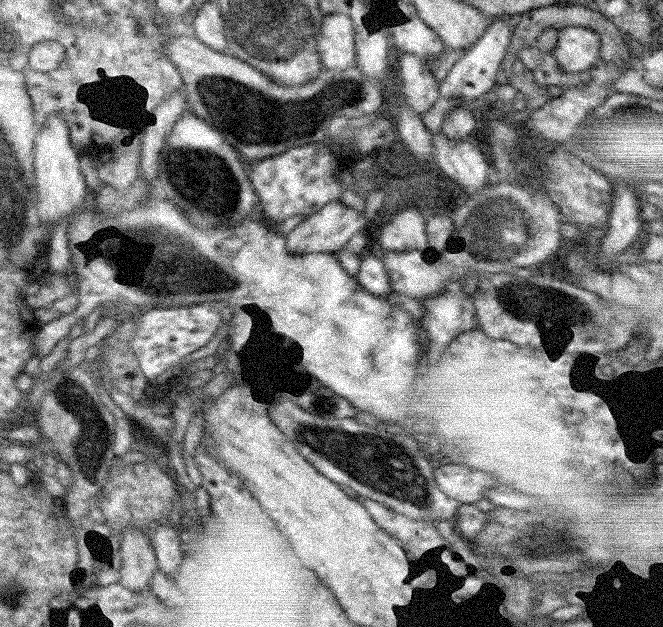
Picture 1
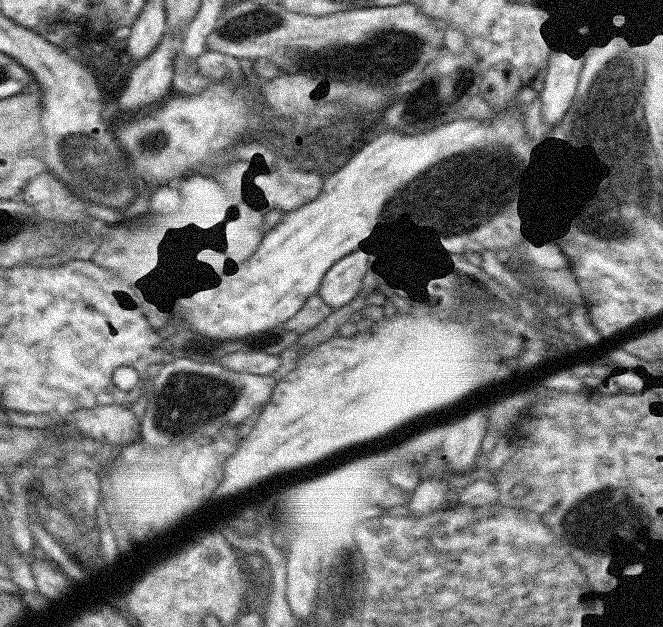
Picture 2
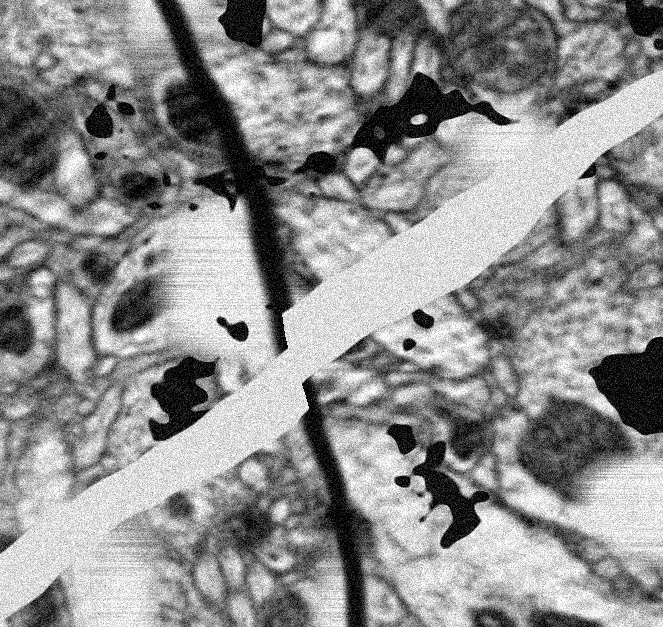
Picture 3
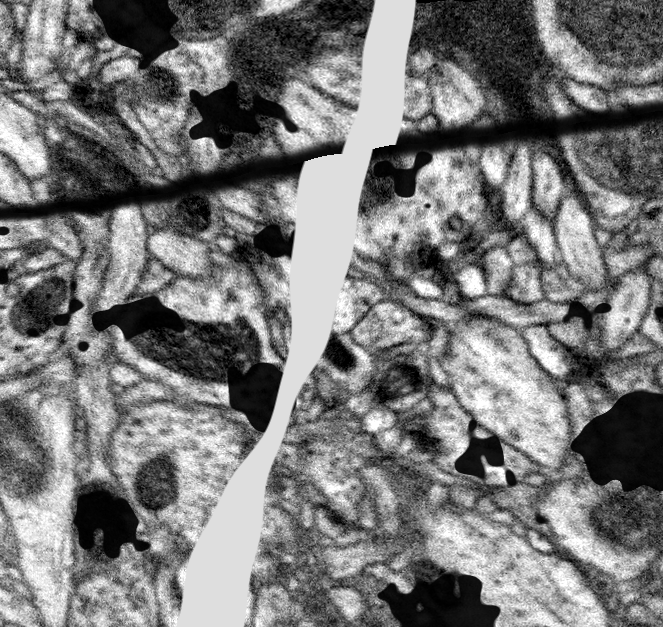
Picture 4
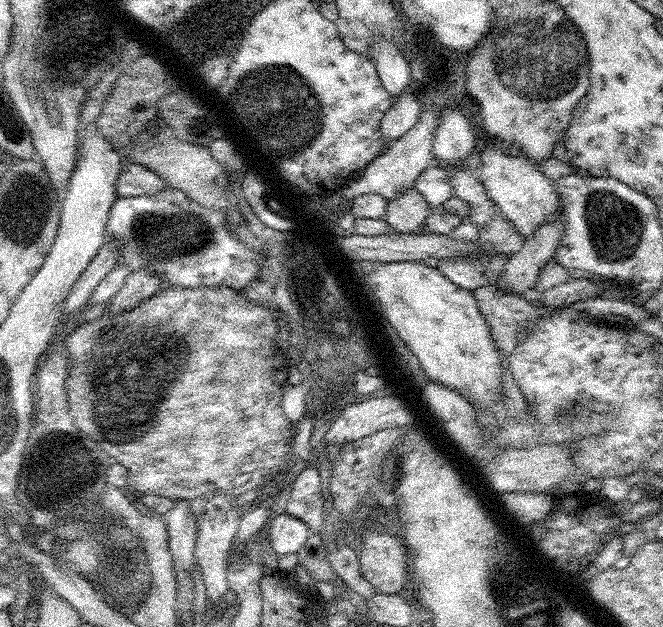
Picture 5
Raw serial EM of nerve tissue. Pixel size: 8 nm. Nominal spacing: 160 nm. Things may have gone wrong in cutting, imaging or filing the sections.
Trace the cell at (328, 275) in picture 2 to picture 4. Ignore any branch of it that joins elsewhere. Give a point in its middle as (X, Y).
(386, 326)

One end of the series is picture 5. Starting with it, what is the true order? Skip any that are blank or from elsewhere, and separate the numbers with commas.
5, 4, 3, 1, 2

